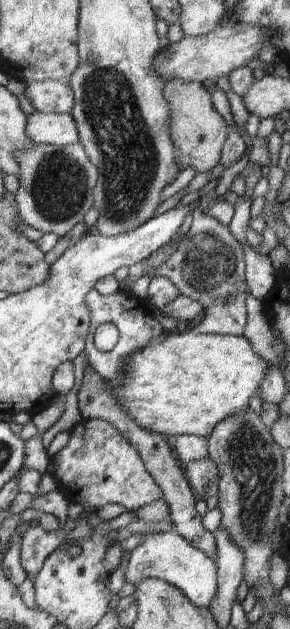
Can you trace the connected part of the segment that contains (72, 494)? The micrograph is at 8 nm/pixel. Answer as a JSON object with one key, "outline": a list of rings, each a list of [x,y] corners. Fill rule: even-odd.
{"outline":[[[99,419],[81,420],[70,431],[69,443],[61,451],[54,455],[52,477],[57,481],[57,488],[68,501],[79,503],[86,511],[98,511],[107,503],[123,505],[131,512],[137,512],[157,499],[163,498],[161,489],[147,472],[137,449],[113,425]]]}

